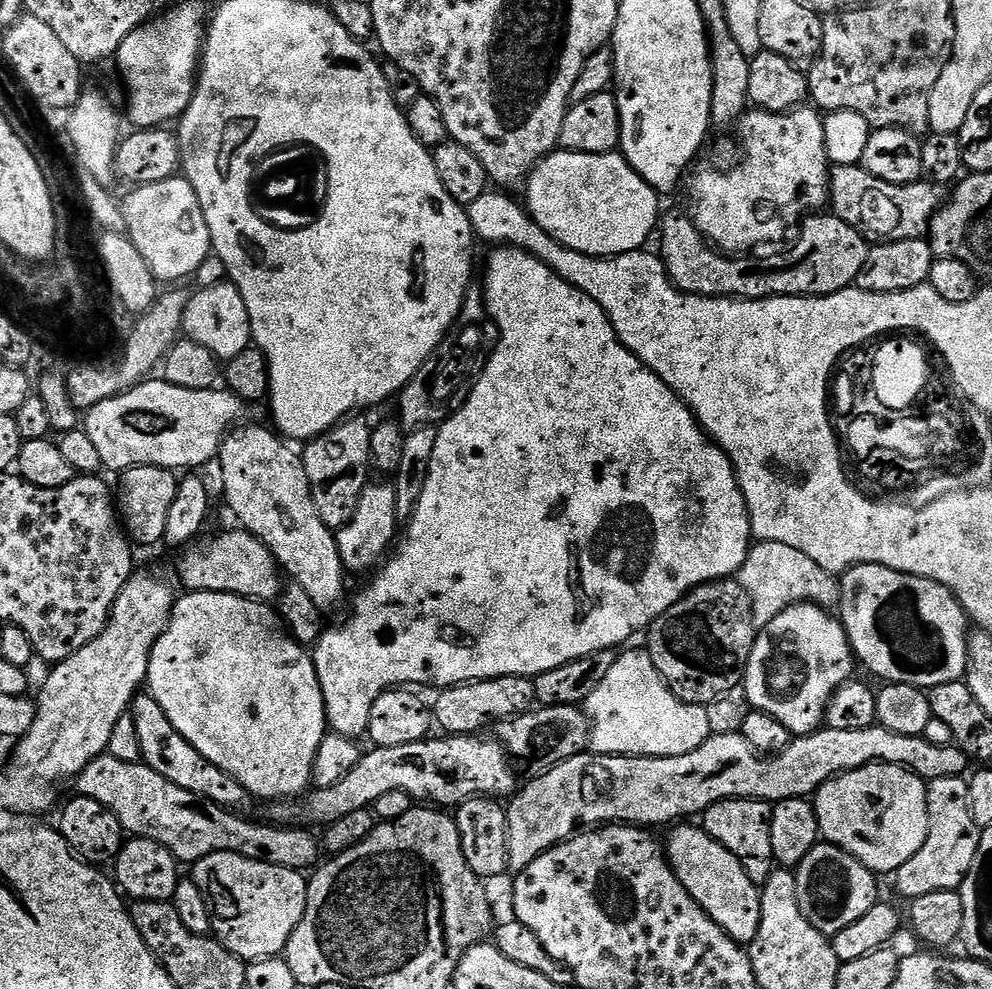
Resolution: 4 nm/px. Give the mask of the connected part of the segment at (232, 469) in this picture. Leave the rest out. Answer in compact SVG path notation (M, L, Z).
M233 427L220 443L218 465L220 476L224 479L224 496L228 499L228 508L240 519L239 527L243 531L259 538L276 555L276 562L286 573L287 579L302 586L320 612L330 614L344 596L346 573L336 545L336 532L328 528L322 518L318 518L318 506L314 506L310 478L306 478L306 466L301 453L297 449L295 452L292 449L295 447L281 439L271 427L244 427Z

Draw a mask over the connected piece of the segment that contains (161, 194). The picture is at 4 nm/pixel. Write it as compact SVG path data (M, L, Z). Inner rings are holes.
M177 174L162 182L141 184L131 191L122 200L124 232L128 239L134 242L138 254L142 254L157 281L184 280L187 276L189 279L212 252L210 230L198 194L194 194L194 186L183 175Z

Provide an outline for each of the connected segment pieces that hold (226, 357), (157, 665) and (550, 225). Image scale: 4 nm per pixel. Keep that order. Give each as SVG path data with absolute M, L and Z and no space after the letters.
M231 282L213 288L202 288L189 295L182 332L187 339L198 342L198 346L206 346L206 350L213 352L221 362L232 360L234 354L242 354L242 350L246 350L253 343L246 302Z
M188 592L177 599L172 608L172 616L164 628L163 634L158 638L154 650L150 654L150 666L146 688L150 695L166 710L166 718L202 754L202 758L208 761L214 768L221 768L226 774L230 774L244 787L245 793L261 796L267 802L284 802L289 798L300 798L309 791L312 784L312 771L316 762L316 755L320 749L322 738L326 735L328 714L320 689L320 674L316 671L316 661L310 655L305 645L299 644L292 637L292 633L284 626L277 609L271 603L258 600L247 600L244 596L234 594L214 594L213 592Z
M557 150L545 156L536 169L528 175L526 183L523 185L524 200L522 199L523 207L526 209L529 216L534 222L538 222L538 226L542 226L542 230L546 230L546 234L550 234L550 238L557 240L562 246L566 246L570 250L578 250L587 256L621 256L627 252L638 252L645 247L644 244L648 239L653 239L654 233L658 228L658 221L661 219L662 211L660 212L660 200L656 189L647 184L646 181L638 175L638 173L628 164L628 159L625 158L619 151L607 152L606 154L586 154L585 152L569 152L567 150Z

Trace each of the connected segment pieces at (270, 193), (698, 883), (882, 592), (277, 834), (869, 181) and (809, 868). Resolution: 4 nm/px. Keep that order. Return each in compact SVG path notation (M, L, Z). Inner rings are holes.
M288 146L260 161L254 172L252 198L264 200L264 220L268 225L276 230L299 230L308 228L318 218L325 185L321 164L320 153L307 146Z
M703 827L676 828L666 840L666 855L672 873L696 900L696 904L719 928L741 946L751 945L758 934L762 918L760 888L742 870L742 862L730 854L714 838L710 838Z
M859 564L849 568L839 581L838 619L844 625L852 650L863 667L865 664L874 675L881 676L881 681L889 684L905 684L925 690L965 679L970 617L949 588L930 578L908 576L877 564Z
M110 755L99 756L80 771L74 781L75 795L94 798L118 818L129 837L141 836L158 842L174 854L184 866L195 866L199 860L215 852L238 854L270 866L282 866L295 872L307 873L322 860L322 844L304 826L277 826L275 823L255 824L243 820L235 811L195 796L182 786L174 786L149 764L118 762ZM321 856L321 857L320 857ZM188 864L188 865L187 865Z
M836 166L830 172L830 208L842 222L854 226L869 245L890 244L893 240L919 240L927 237L928 228L940 205L949 199L945 185L929 184L921 178L912 184L891 184L874 178L862 166Z
M821 842L802 858L802 862L794 869L798 886L798 906L802 906L802 914L806 914L806 922L814 926L826 937L834 937L838 930L846 930L846 926L858 922L870 906L878 903L876 896L877 877L858 858L854 858L846 850L827 842Z

